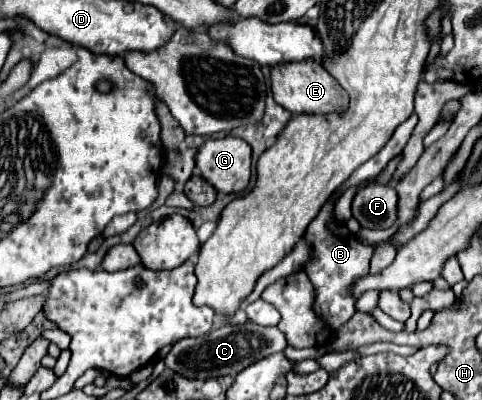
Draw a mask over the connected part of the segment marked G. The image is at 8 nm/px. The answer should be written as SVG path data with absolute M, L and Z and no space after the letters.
M230 134L218 140L206 140L198 148L196 168L218 192L240 192L250 182L252 150L244 140Z

